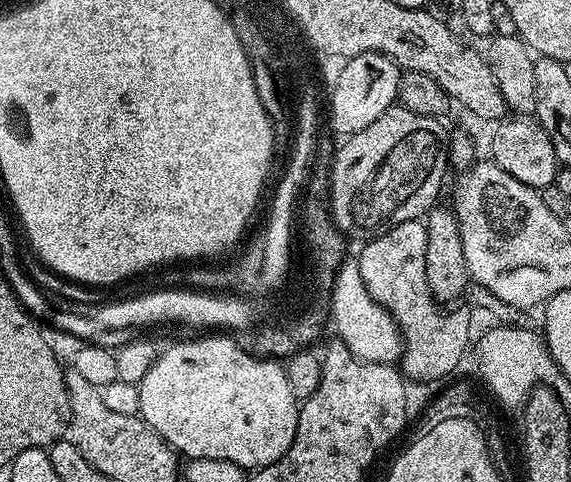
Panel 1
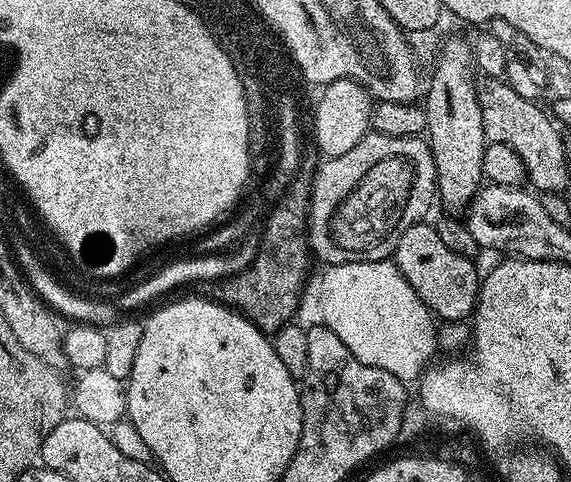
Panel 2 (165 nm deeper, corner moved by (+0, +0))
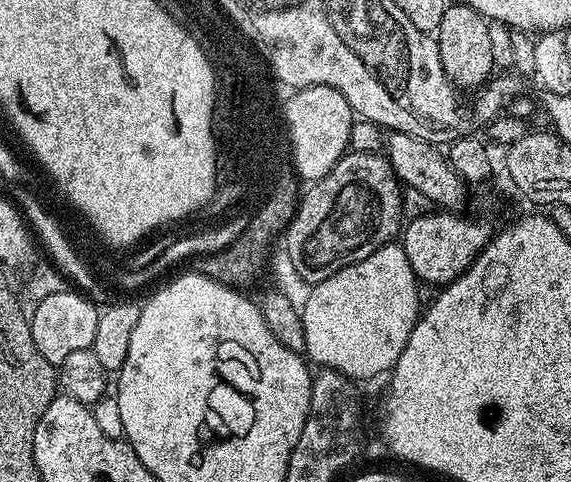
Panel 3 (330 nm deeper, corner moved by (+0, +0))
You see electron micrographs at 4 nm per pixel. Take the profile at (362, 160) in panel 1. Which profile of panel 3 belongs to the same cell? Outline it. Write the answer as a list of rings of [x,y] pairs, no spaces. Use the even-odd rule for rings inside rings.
[[[347,151],[336,165],[326,174],[326,178],[315,181],[312,188],[303,193],[296,209],[296,217],[288,223],[288,260],[298,272],[305,285],[311,286],[330,278],[338,270],[362,258],[370,258],[374,250],[383,244],[393,243],[401,235],[403,217],[402,185],[396,179],[396,172],[390,166],[387,155],[380,152]]]

